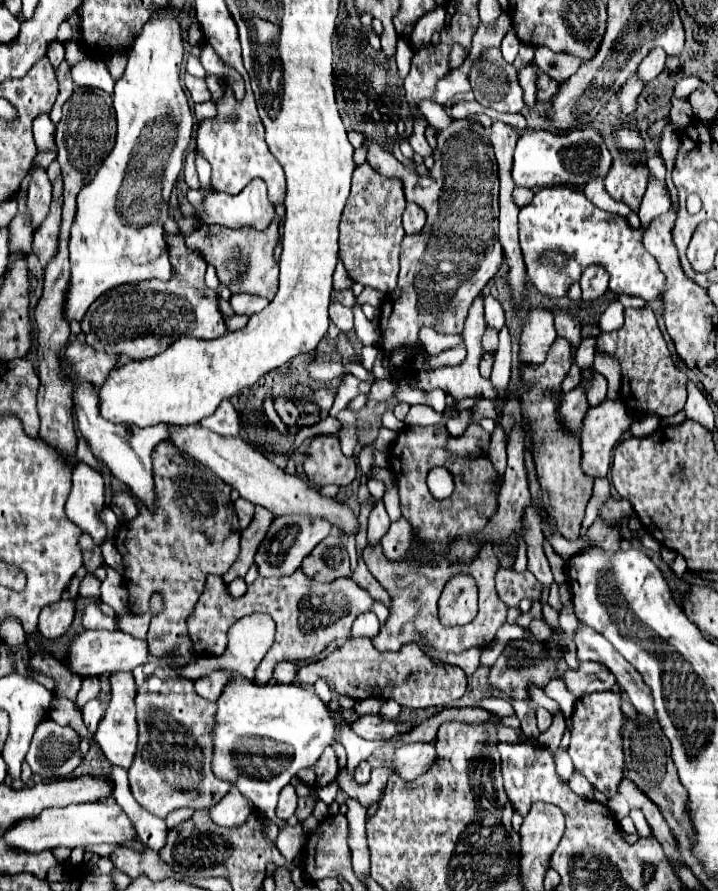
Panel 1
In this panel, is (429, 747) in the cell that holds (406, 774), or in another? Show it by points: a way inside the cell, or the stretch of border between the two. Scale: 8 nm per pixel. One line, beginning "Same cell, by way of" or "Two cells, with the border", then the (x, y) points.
Same cell, by way of (419, 763)

